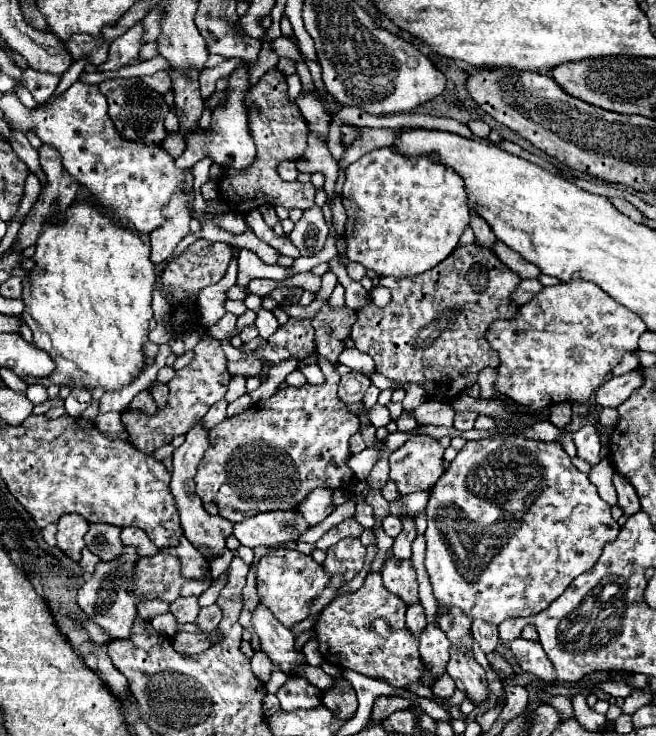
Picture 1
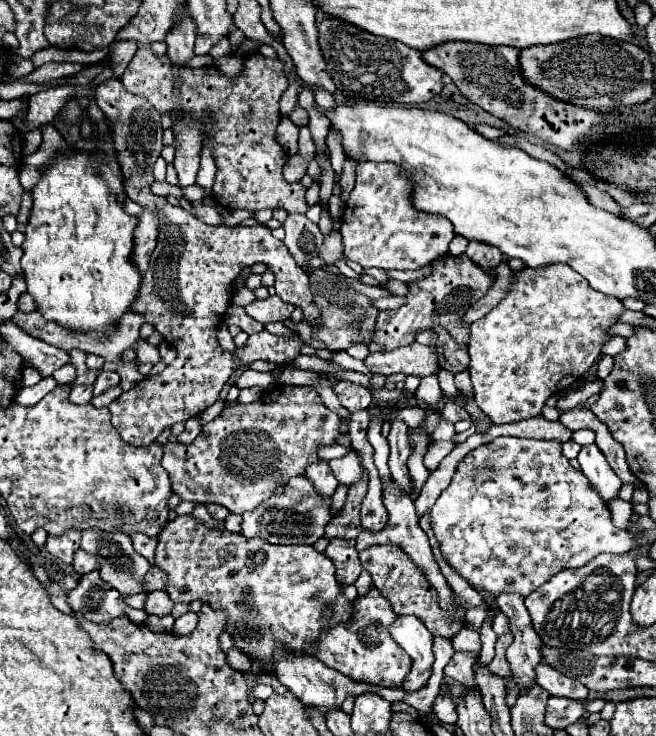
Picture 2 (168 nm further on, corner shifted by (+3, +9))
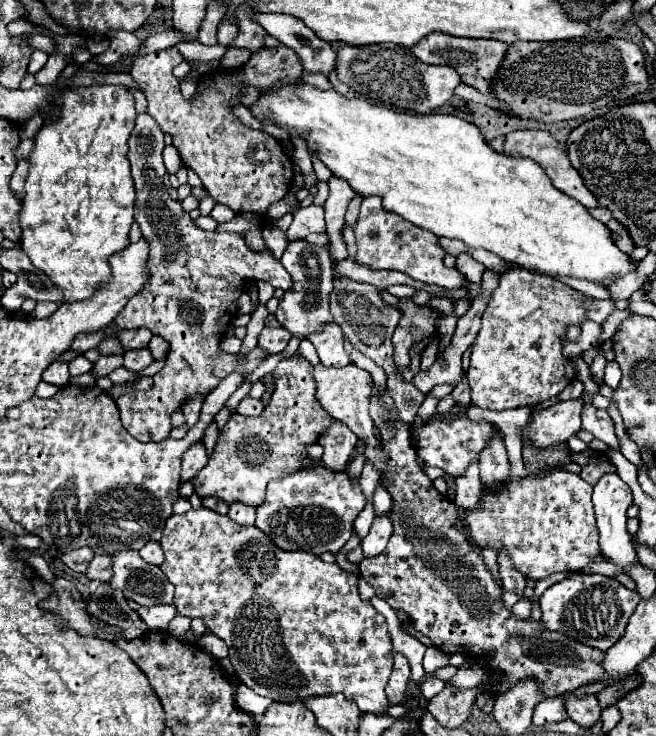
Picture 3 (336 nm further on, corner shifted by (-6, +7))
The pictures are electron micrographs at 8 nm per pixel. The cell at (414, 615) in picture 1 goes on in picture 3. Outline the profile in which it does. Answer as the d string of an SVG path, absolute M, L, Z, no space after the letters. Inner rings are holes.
M429 673L429 677L419 683L419 689L421 689L421 693L423 693L425 699L433 699L435 695L439 695L445 689L445 685L447 685L445 681L441 681L433 673Z

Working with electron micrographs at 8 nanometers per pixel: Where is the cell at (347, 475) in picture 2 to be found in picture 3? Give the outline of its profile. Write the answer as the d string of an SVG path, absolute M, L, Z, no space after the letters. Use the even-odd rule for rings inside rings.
M381 483L375 485L373 503L375 503L375 515L383 515L383 513L387 513L391 509L391 495L385 493L385 487Z

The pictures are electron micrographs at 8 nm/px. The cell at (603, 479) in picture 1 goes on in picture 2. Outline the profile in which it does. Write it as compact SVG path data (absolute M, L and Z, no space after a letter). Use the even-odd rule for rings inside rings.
M614 499L610 503L610 511L612 511L612 523L618 529L628 529L628 517L632 517L632 503L626 503L622 499Z

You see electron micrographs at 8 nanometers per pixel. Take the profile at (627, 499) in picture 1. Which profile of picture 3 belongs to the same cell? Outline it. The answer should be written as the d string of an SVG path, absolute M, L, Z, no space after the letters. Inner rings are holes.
M591 403L585 405L585 411L581 411L583 429L589 431L595 439L601 439L609 449L619 449L619 437L615 433L615 423L609 417L607 411L593 407Z

